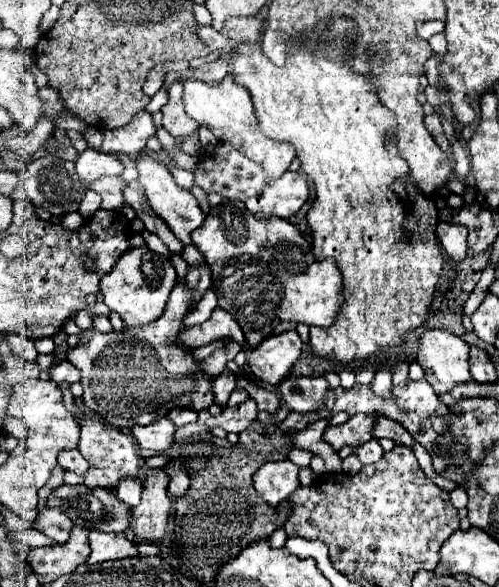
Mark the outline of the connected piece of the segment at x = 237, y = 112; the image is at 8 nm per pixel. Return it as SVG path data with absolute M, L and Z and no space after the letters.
M230 73L218 85L206 85L202 81L184 81L184 105L188 115L198 125L208 127L216 139L230 141L232 145L236 145L236 149L240 149L248 159L260 163L266 175L272 179L280 177L294 159L292 145L274 141L262 133L254 115L254 105L248 89L238 85Z

